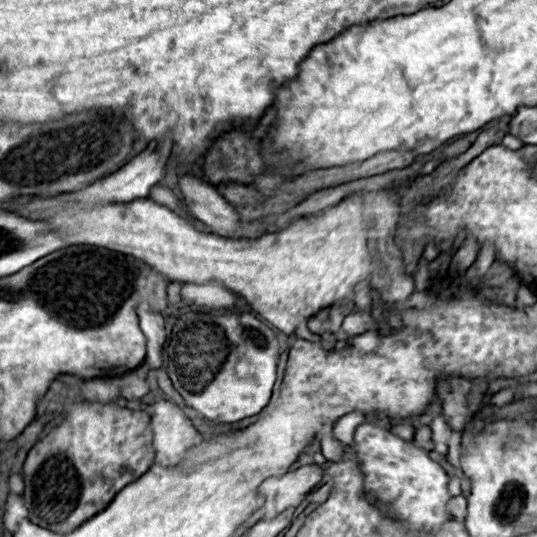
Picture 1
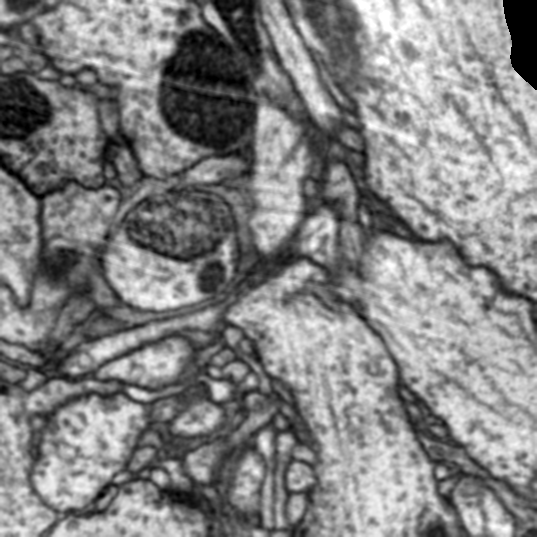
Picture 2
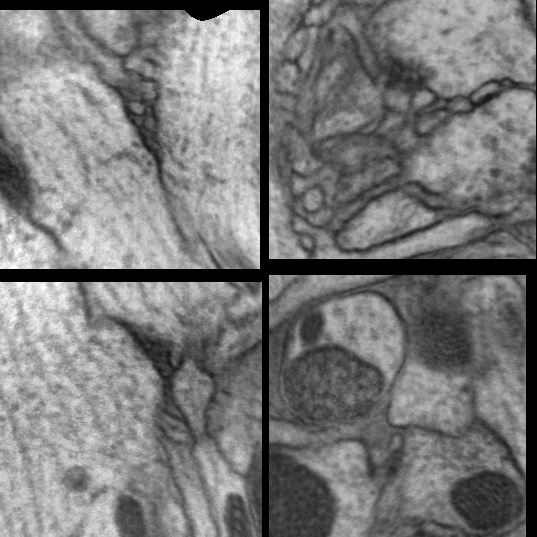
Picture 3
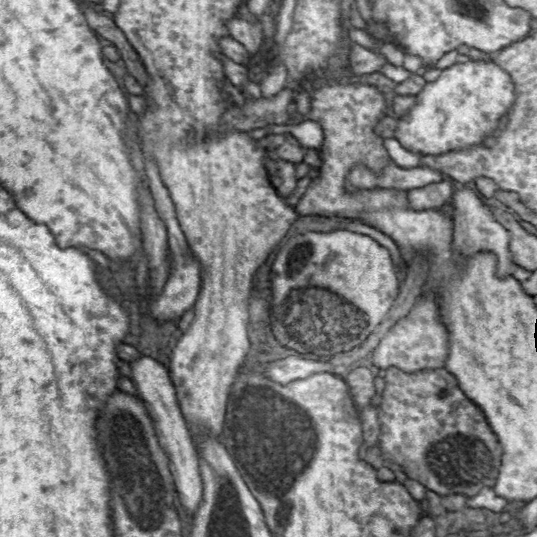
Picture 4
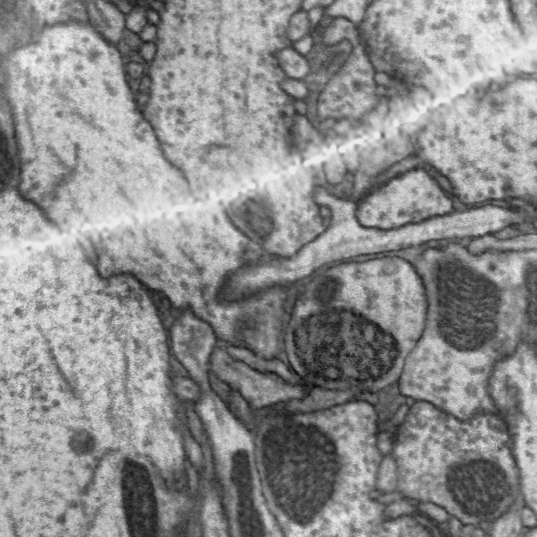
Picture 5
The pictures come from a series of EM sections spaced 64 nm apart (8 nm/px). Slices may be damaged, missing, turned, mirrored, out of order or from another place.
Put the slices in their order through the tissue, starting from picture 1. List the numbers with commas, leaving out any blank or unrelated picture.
1, 4, 2, 3, 5

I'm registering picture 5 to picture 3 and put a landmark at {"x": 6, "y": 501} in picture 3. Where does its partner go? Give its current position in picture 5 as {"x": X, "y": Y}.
{"x": 12, "y": 464}

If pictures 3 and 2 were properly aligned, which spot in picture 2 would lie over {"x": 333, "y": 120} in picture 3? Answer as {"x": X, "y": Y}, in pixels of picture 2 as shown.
{"x": 233, "y": 445}

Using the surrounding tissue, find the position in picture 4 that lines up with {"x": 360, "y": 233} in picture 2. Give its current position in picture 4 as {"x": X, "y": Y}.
{"x": 149, "y": 271}

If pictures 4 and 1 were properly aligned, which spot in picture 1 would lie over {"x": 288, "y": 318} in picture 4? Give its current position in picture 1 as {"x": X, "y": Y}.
{"x": 199, "y": 322}

